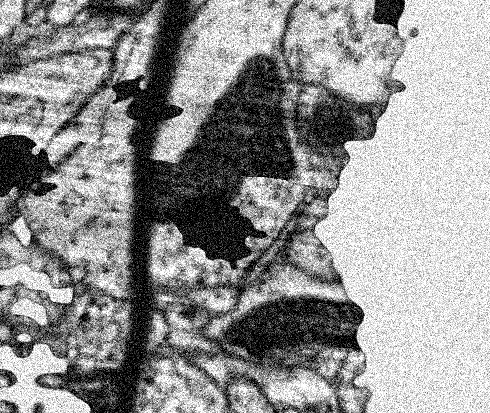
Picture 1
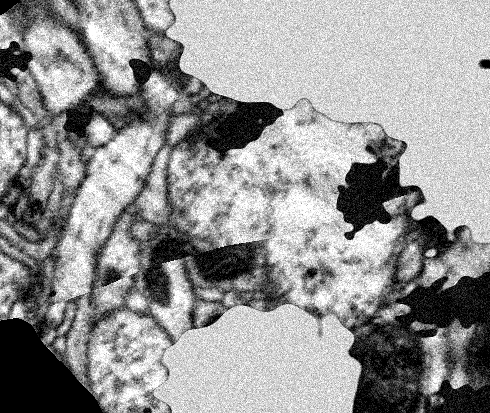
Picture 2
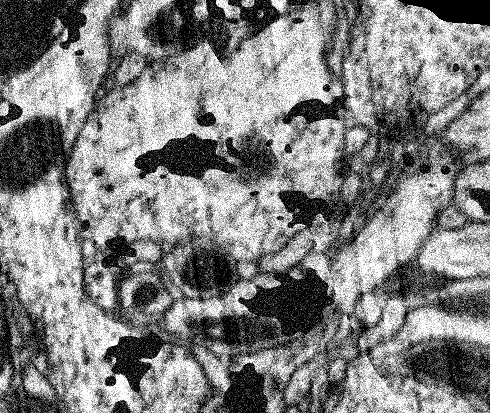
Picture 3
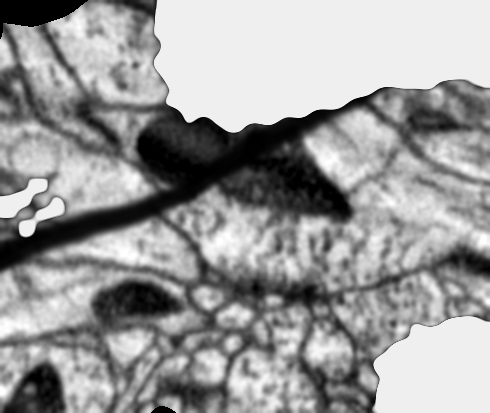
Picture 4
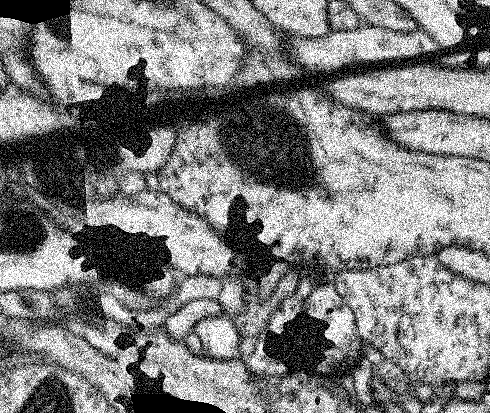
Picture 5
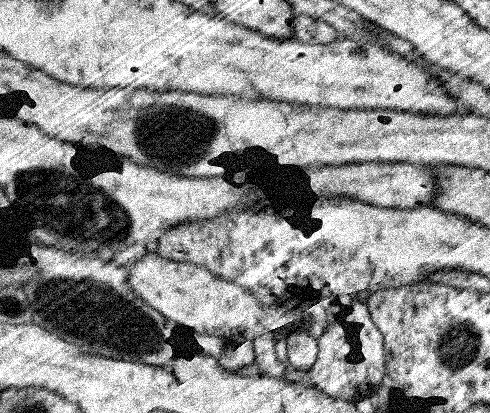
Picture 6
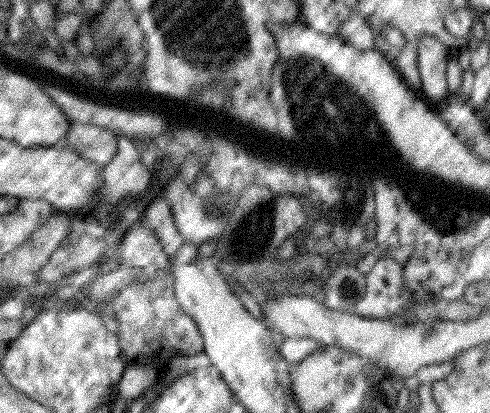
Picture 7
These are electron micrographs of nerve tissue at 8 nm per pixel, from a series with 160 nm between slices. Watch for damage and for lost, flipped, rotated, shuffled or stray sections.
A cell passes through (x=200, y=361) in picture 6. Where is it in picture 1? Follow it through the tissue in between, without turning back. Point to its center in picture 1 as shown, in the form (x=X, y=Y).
(x=245, y=401)

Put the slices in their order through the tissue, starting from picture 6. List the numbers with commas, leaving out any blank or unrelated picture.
6, 5, 4, 1, 3, 2, 7

